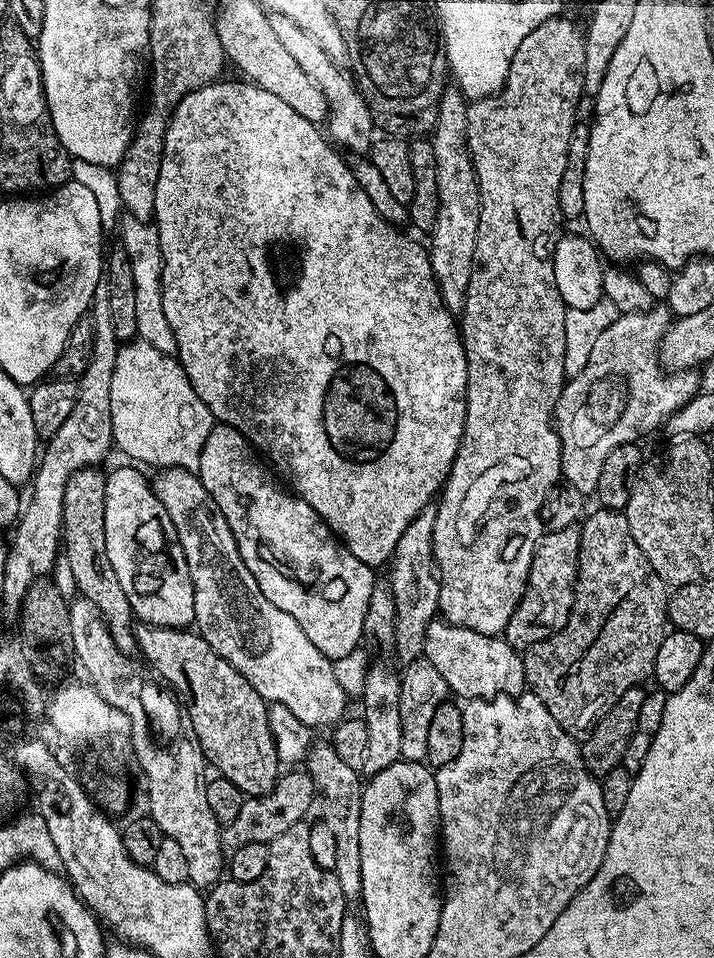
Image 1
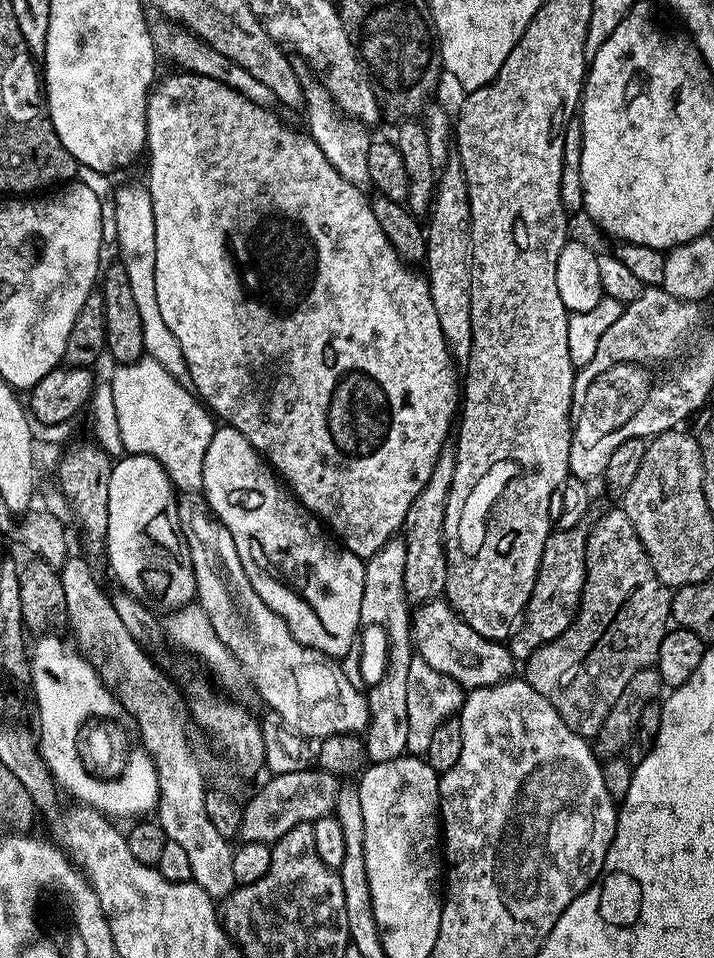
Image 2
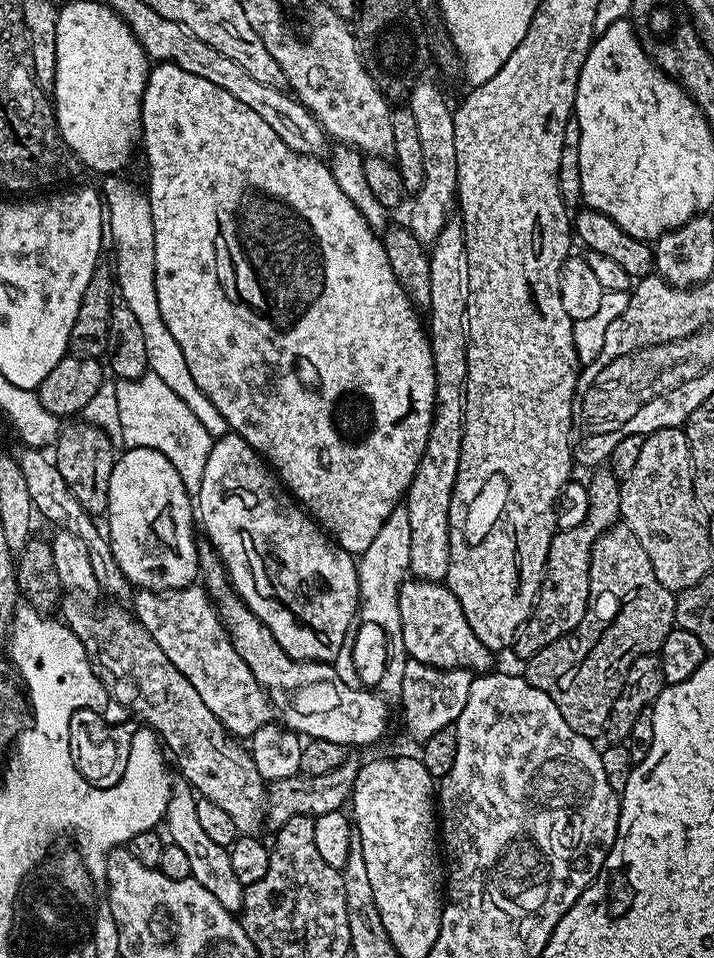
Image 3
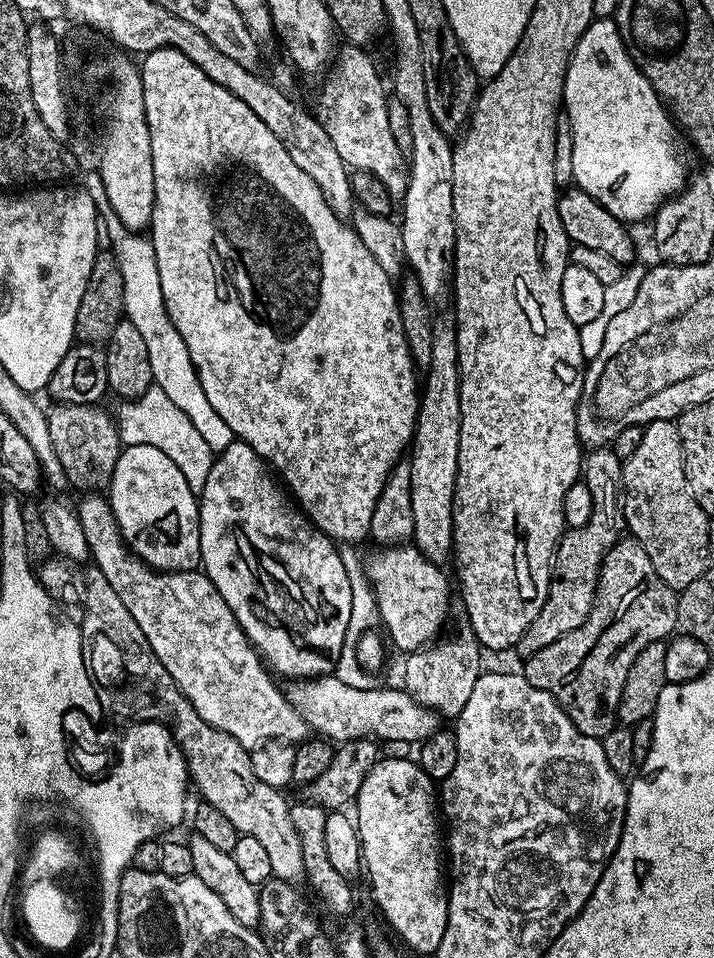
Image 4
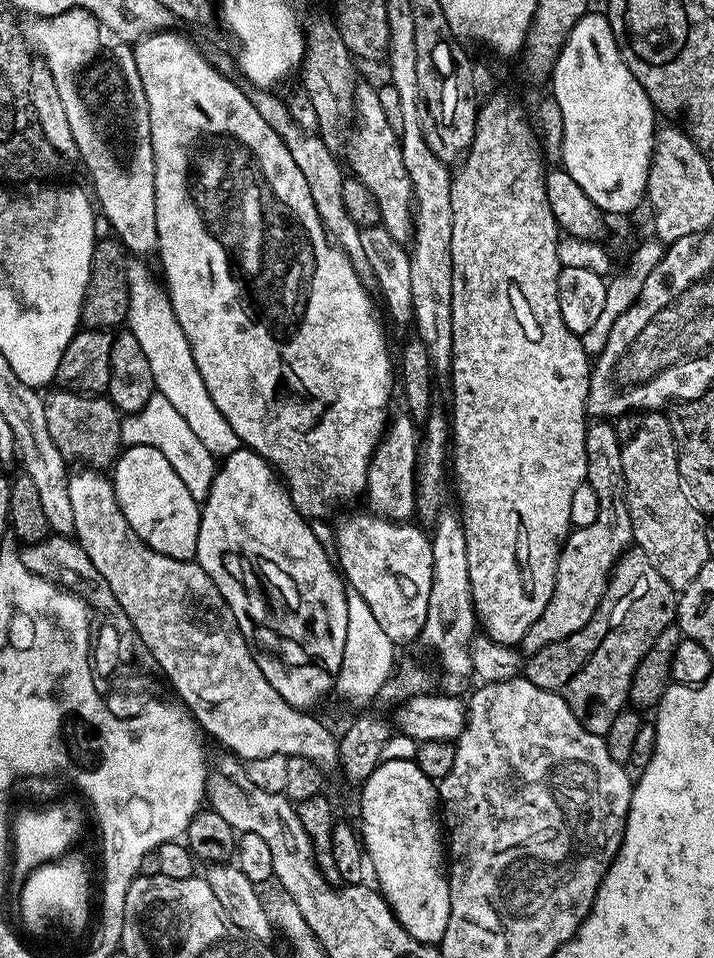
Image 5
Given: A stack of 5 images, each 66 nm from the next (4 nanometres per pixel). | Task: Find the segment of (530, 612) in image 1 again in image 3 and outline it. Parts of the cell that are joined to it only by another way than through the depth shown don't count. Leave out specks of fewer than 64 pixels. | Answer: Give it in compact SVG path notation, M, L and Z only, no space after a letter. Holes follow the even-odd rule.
M619 490L613 491L612 496L593 495L590 510L586 510L586 518L582 518L581 524L574 526L574 530L559 530L553 536L536 604L511 646L511 651L516 652L520 662L530 660L550 642L570 634L586 614L587 600L590 598L591 548L605 530L620 520L621 506L622 494Z

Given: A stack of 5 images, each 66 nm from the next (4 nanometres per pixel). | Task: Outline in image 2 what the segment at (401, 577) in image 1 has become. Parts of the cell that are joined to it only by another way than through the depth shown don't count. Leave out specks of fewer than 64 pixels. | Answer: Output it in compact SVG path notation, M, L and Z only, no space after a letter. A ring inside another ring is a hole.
M445 446L440 457L434 462L434 470L422 486L422 494L414 498L404 519L402 539L406 548L405 594L413 605L419 606L427 600L444 596L446 586L446 566L448 559L444 553L444 519L446 518L446 498L450 498L450 482L454 482L456 454Z

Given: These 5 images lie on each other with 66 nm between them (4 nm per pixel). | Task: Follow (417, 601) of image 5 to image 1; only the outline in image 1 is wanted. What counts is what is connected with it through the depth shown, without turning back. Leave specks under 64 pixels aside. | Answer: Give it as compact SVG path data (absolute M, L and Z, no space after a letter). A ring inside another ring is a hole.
M443 618L428 623L423 659L429 660L448 683L448 691L468 700L493 696L519 696L525 691L523 655L500 636L478 634L454 626Z

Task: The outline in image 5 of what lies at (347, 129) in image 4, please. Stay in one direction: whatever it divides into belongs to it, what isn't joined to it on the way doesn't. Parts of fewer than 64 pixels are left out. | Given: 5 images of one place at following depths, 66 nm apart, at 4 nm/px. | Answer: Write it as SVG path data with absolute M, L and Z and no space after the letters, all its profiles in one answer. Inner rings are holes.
M361 83L356 89L356 118L346 149L347 156L357 179L378 202L381 227L390 231L390 236L400 244L409 243L415 228L413 186L403 161L399 133L387 121L373 85Z

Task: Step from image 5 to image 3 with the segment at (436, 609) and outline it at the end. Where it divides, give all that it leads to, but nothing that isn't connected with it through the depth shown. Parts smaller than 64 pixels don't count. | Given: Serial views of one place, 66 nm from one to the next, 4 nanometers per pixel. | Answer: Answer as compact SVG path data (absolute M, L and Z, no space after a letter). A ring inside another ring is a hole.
M411 658L408 660L398 702L402 704L404 728L414 743L421 744L438 730L456 722L469 698L473 675L467 668L436 668Z

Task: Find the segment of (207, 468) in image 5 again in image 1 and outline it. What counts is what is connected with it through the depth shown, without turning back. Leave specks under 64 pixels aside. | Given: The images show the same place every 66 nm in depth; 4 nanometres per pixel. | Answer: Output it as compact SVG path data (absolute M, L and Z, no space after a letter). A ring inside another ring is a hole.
M137 338L121 343L117 354L110 387L110 422L113 445L132 459L129 461L157 464L160 470L196 470L214 417L202 398L194 394L179 359Z

